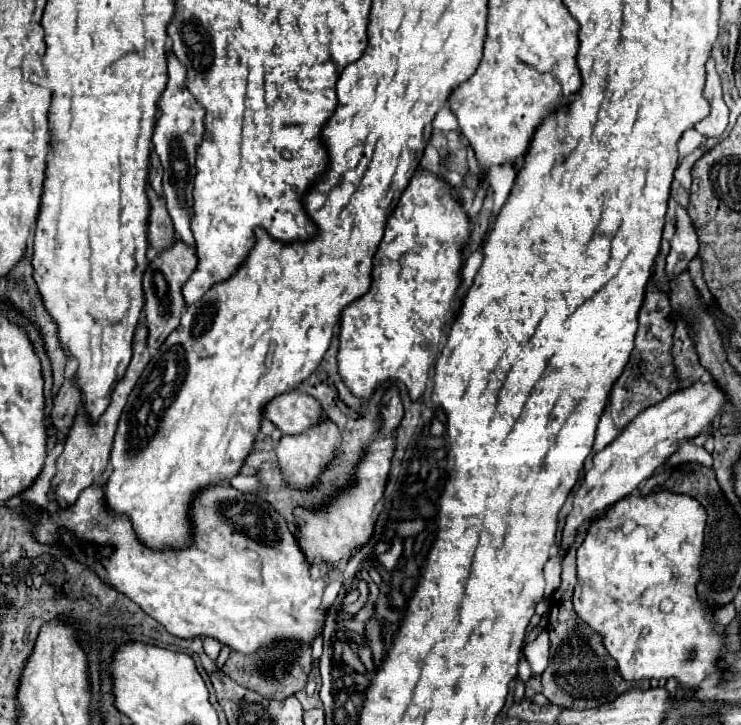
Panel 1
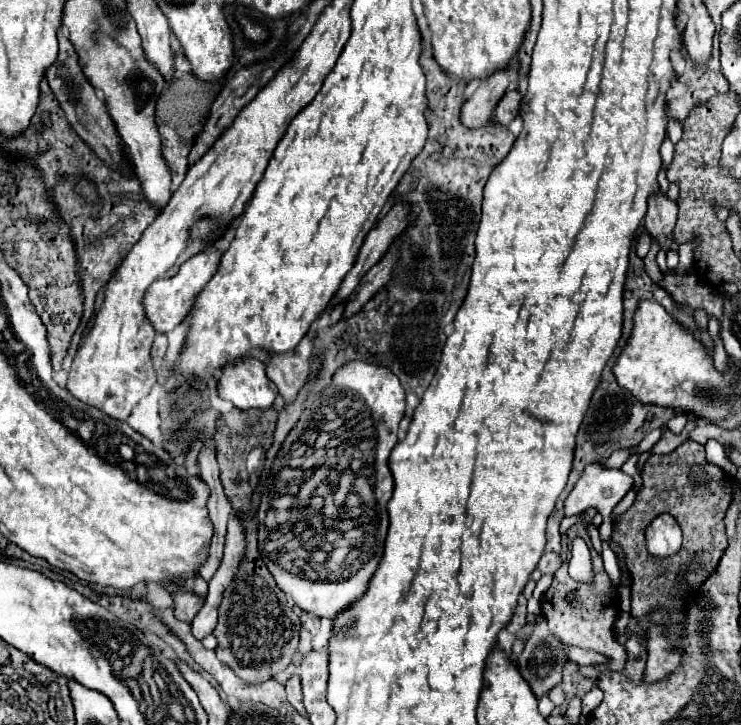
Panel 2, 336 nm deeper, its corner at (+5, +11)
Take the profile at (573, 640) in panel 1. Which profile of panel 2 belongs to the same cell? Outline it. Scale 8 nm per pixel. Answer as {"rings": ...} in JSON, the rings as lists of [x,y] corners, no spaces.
{"rings":[[[589,508],[581,514],[581,518],[567,530],[567,538],[583,538],[591,550],[591,560],[595,564],[595,574],[593,574],[593,582],[577,582],[567,574],[567,562],[563,562],[563,566],[555,572],[553,576],[553,584],[549,586],[549,590],[543,594],[541,598],[541,612],[549,622],[549,630],[563,642],[563,644],[573,644],[579,648],[593,648],[601,654],[605,654],[609,658],[609,664],[593,664],[593,666],[579,666],[581,674],[589,676],[591,680],[597,680],[597,676],[601,672],[607,670],[623,670],[625,666],[625,646],[619,644],[615,640],[613,634],[613,624],[617,620],[617,612],[619,612],[619,596],[617,590],[611,586],[607,572],[603,570],[603,560],[601,556],[593,550],[591,546],[591,538],[587,532],[587,526],[593,522],[595,510]]]}

